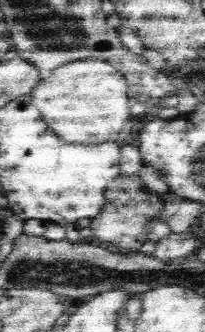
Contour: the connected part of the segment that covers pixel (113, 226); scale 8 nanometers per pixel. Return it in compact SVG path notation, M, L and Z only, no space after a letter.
M121 174L107 185L102 211L96 217L90 218L91 241L138 251L146 242L146 225L150 223L150 219L160 217L159 212L163 205L164 198L143 192L138 176L127 178Z

